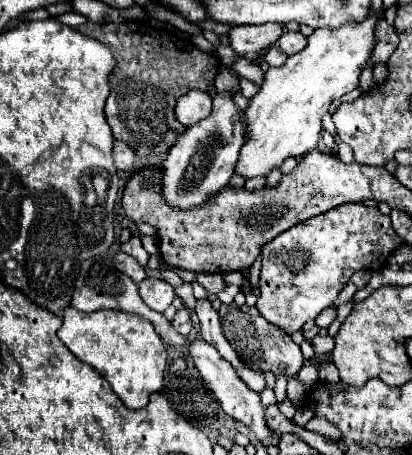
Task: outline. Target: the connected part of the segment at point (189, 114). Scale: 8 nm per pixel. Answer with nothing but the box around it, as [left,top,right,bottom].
[176,90,212,126]

